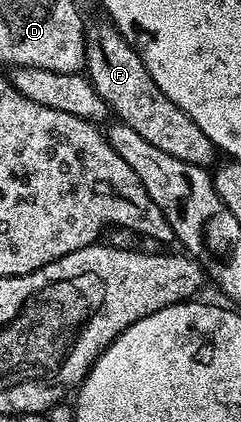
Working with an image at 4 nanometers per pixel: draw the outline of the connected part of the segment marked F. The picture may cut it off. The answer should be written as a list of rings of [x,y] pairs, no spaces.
[[[102,19],[86,23],[84,74],[96,93],[100,93],[100,97],[106,102],[113,118],[136,129],[136,133],[144,137],[144,141],[156,145],[156,149],[161,149],[163,153],[180,157],[180,161],[188,161],[188,165],[209,168],[215,162],[214,142],[204,133],[204,129],[200,129],[200,125],[196,125],[196,121],[192,121],[192,117],[188,117],[188,113],[184,113],[172,101],[168,101],[168,97],[164,97],[160,85],[152,81],[144,61],[131,49],[129,41],[118,32],[113,23]]]

